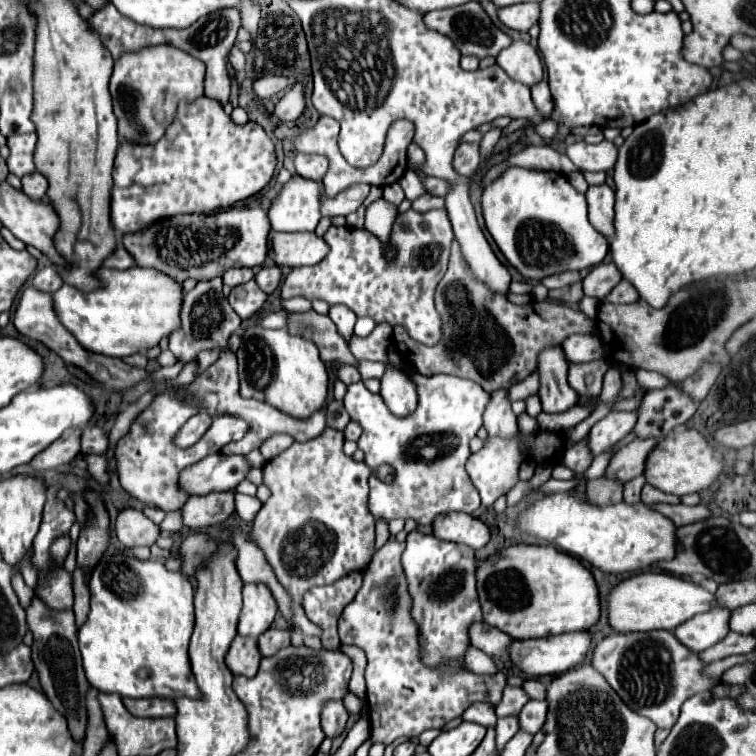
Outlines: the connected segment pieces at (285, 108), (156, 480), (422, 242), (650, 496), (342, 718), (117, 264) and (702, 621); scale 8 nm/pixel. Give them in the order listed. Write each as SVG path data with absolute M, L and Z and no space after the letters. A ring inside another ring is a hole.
M295 84L273 108L271 116L277 118L279 122L289 122L289 120L297 120L299 114L305 108L305 96L303 96L303 86Z
M157 394L157 398L149 404L149 408L145 408L139 418L131 424L131 430L127 436L123 436L115 448L115 458L117 458L117 474L119 474L119 482L123 486L123 490L137 498L139 502L147 504L147 506L157 506L165 512L173 512L179 510L189 494L181 488L179 484L179 474L181 470L185 470L187 466L197 464L199 460L203 460L209 454L217 454L225 444L241 440L247 430L249 424L243 422L241 418L231 418L231 416L217 416L213 420L213 424L209 426L209 430L205 432L205 436L191 448L177 448L173 446L173 436L177 434L177 430L193 416L193 404L185 402L183 398L179 398L179 394Z
M445 208L425 214L415 210L399 214L387 243L379 242L367 230L349 226L331 226L323 238L331 248L327 258L315 266L293 268L283 282L283 300L303 296L311 302L325 300L329 306L345 304L357 316L371 316L377 324L391 322L391 326L405 326L409 336L421 344L435 346L441 340L443 324L435 310L435 288L447 272L449 250L455 238ZM387 246L396 249L394 261L385 260Z
M645 484L645 486L643 486L643 494L641 494L641 500L643 500L643 504L655 504L655 502L679 504L679 502L681 502L677 496L673 496L673 494L665 494L665 492L657 490L657 488L655 488L655 486L651 486L651 484Z
M327 700L323 704L321 726L323 726L323 732L329 738L335 738L335 736L339 736L343 732L347 718L349 718L349 714L347 714L343 702L339 702L339 700Z
M117 244L117 248L115 248L113 254L103 262L103 266L107 266L107 268L117 268L117 270L125 270L125 268L131 268L131 266L133 266L133 260L131 260L129 252L127 252L121 244Z
M715 608L715 610L703 612L691 618L691 622L677 626L675 636L685 648L693 652L703 652L727 636L729 614L731 612L727 608Z

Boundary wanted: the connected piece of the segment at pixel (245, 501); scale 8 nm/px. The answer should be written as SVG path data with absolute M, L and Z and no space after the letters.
M235 494L235 512L241 516L243 522L251 522L261 508L261 502L253 496L245 494Z

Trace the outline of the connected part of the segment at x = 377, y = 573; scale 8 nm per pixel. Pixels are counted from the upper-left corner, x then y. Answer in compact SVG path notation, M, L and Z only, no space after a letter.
M393 540L387 542L371 560L371 564L363 572L363 586L353 598L353 602L343 610L338 622L338 633L342 644L355 644L365 650L367 654L367 668L365 668L365 680L367 680L367 708L369 708L369 722L371 722L371 738L373 742L391 744L397 738L417 738L421 732L429 728L443 728L447 722L459 718L471 704L475 702L491 702L499 704L503 686L505 686L505 674L495 676L479 676L463 670L463 662L457 662L455 666L443 666L443 670L427 670L419 662L419 632L415 622L411 622L411 600L407 598L407 582L405 572L401 566L401 554L403 544Z

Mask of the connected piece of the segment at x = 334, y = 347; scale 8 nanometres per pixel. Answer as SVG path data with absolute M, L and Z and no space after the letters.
M315 310L305 312L305 314L291 314L287 328L291 330L291 334L299 334L315 342L315 346L321 352L321 360L325 364L329 364L331 360L339 360L343 364L357 366L355 356L349 352L345 340L339 336L329 316L321 316Z

